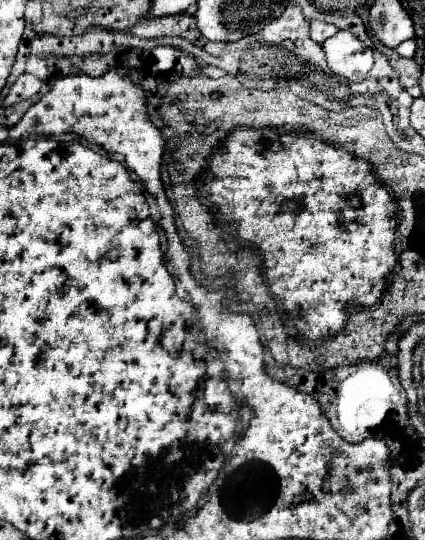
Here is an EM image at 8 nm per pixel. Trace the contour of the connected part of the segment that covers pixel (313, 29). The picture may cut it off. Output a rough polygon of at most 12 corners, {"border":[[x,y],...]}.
{"border":[[312,21],[310,35],[324,43],[340,29],[324,21]]}

